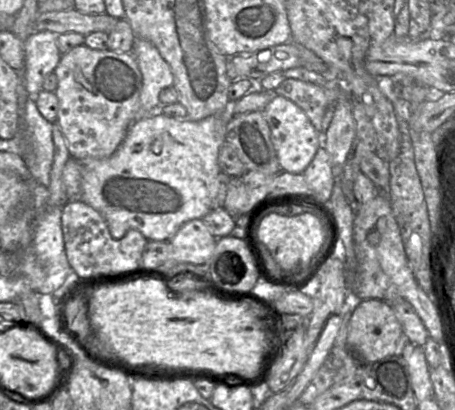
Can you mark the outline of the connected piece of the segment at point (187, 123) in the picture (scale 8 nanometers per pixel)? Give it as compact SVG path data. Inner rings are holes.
M256 87L240 98L237 101L230 101L225 109L220 111L219 113L208 116L199 121L193 121L190 119L175 119L168 117L162 114L161 109L151 115L144 116L140 119L136 119L131 126L129 127L125 138L115 150L115 152L106 158L99 160L88 160L87 162L80 162L82 165L82 181L81 181L81 195L80 199L82 199L86 204L90 207L98 211L106 220L107 225L109 227L109 231L111 236L114 239L122 238L126 232L130 229L138 230L146 239L155 240L155 241L164 241L170 240L179 228L189 220L192 219L202 219L206 214L208 214L211 210L213 210L213 200L218 191L218 175L221 172L221 169L218 164L218 154L220 148L226 143L226 131L227 125L231 121L231 119L241 113L252 112L252 111L263 111L264 108L269 104L269 102L274 98L276 94L274 91L267 91L259 89Z

